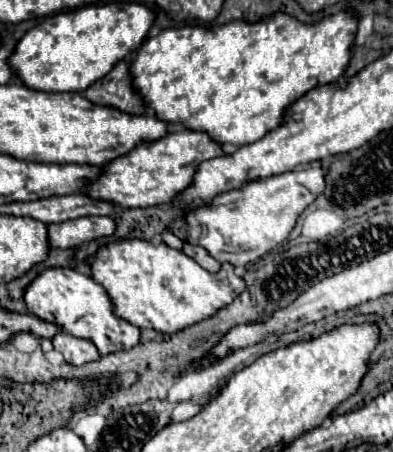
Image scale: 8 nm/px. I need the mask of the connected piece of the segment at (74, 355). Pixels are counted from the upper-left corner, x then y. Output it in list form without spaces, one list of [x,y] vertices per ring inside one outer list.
[[[57,333],[53,337],[53,347],[63,353],[65,361],[71,365],[85,365],[89,361],[97,361],[101,355],[97,347],[89,339],[79,339],[69,333]]]

